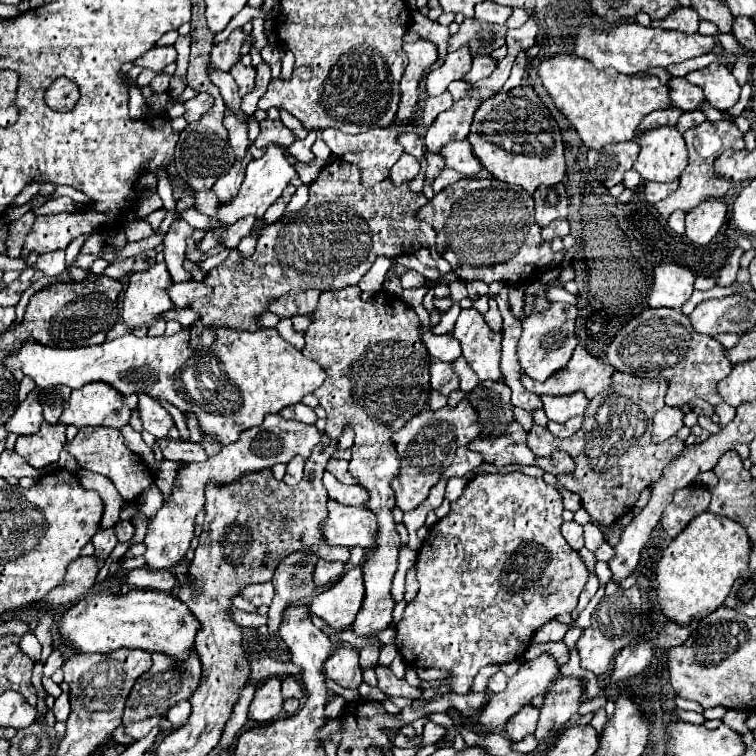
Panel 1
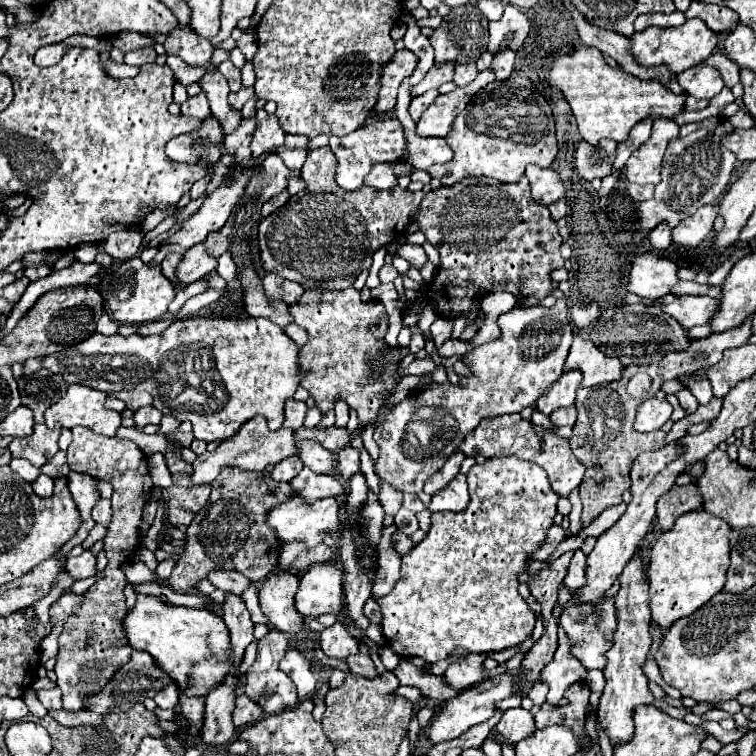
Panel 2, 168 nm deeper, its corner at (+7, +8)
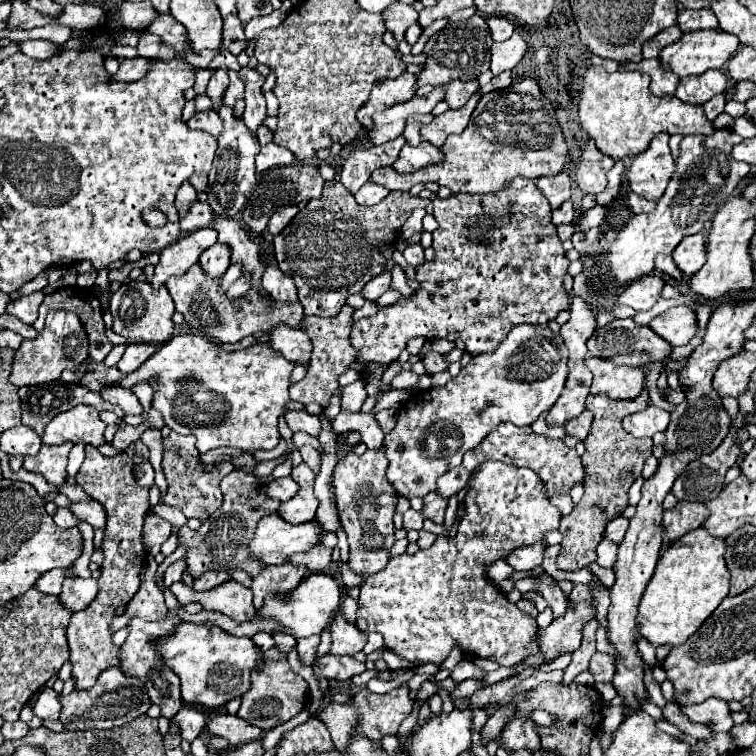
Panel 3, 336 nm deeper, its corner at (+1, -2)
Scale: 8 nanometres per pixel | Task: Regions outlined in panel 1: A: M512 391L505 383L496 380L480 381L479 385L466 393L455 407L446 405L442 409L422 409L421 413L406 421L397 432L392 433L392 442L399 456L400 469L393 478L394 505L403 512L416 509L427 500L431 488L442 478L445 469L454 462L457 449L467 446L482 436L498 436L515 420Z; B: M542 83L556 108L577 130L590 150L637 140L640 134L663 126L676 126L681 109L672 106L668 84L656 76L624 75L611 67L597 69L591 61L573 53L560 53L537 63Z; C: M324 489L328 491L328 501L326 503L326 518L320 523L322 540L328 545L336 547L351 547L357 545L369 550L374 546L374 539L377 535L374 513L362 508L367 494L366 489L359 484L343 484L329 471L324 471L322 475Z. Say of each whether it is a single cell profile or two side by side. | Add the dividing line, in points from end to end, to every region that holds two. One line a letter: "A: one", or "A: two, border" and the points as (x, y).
A: two, border (467, 395), (468, 400), (479, 417), (482, 426), (481, 434)
B: two, border (672, 106), (649, 112), (638, 123), (635, 131), (637, 136)
C: two, border (329, 499), (332, 498), (341, 504), (361, 506)

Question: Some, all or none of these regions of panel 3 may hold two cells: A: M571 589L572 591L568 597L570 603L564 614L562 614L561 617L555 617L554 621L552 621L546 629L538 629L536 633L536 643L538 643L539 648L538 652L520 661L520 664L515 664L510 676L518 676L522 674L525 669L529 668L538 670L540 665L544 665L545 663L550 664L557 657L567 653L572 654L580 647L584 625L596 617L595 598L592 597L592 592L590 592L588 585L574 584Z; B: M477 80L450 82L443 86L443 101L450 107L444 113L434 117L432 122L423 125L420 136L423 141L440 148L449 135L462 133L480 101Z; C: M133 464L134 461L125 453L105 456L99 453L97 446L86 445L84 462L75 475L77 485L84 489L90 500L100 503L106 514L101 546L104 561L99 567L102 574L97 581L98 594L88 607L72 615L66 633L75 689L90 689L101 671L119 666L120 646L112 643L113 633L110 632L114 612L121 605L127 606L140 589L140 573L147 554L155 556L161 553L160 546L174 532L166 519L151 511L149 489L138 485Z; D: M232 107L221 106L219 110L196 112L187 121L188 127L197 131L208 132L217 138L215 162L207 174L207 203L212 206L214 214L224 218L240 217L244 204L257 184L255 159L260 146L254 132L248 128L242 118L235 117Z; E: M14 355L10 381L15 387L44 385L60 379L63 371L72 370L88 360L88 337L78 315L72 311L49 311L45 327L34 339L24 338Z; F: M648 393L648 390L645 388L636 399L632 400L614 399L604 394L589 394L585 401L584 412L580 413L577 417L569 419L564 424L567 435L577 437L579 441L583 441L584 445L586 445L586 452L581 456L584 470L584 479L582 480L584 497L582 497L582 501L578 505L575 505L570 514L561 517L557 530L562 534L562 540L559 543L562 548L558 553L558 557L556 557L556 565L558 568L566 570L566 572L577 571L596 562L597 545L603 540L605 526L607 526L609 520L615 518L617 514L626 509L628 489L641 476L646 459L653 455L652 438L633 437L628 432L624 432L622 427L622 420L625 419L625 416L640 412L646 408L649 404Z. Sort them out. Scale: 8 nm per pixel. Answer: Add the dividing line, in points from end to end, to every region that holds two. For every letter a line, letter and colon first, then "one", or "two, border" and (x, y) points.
A: one
B: two, border (476, 92), (458, 108), (449, 109)
C: two, border (151, 511), (143, 519), (142, 523), (142, 543), (147, 553)
D: two, border (217, 110), (217, 115), (222, 122), (222, 129), (217, 138)
E: one
F: two, border (585, 409), (592, 414), (592, 421), (583, 441)

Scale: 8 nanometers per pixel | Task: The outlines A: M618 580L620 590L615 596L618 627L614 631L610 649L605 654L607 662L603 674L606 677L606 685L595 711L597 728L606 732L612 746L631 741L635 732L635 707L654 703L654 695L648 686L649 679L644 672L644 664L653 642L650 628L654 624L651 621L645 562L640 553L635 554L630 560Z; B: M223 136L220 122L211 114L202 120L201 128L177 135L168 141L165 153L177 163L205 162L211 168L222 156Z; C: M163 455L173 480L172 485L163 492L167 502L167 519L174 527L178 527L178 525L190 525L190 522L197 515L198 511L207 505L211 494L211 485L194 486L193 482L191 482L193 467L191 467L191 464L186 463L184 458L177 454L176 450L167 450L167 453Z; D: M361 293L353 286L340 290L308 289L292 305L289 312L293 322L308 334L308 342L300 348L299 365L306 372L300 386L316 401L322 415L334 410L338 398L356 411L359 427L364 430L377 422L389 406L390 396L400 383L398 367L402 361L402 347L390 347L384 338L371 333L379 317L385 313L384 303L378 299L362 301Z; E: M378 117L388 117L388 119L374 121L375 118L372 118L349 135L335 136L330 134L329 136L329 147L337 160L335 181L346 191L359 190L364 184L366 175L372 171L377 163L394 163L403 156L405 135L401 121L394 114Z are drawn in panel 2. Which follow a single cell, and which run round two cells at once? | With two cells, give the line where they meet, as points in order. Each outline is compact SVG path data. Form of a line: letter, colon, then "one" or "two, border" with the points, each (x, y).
A: one
B: one
C: one
D: one
E: one

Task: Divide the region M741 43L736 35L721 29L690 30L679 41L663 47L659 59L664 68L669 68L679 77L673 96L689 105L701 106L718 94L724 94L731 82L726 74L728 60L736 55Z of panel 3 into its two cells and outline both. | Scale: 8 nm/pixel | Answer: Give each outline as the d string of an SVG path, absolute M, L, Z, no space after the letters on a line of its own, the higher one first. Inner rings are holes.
M721 29L690 30L683 33L679 41L663 47L659 59L664 68L669 68L679 78L702 75L709 70L726 69L728 60L736 55L741 43L736 35L721 31Z
M709 70L705 71L702 75L679 78L673 96L676 96L677 99L680 99L683 103L701 106L708 102L709 99L715 98L716 95L724 94L730 85L731 82L726 74L726 71Z

